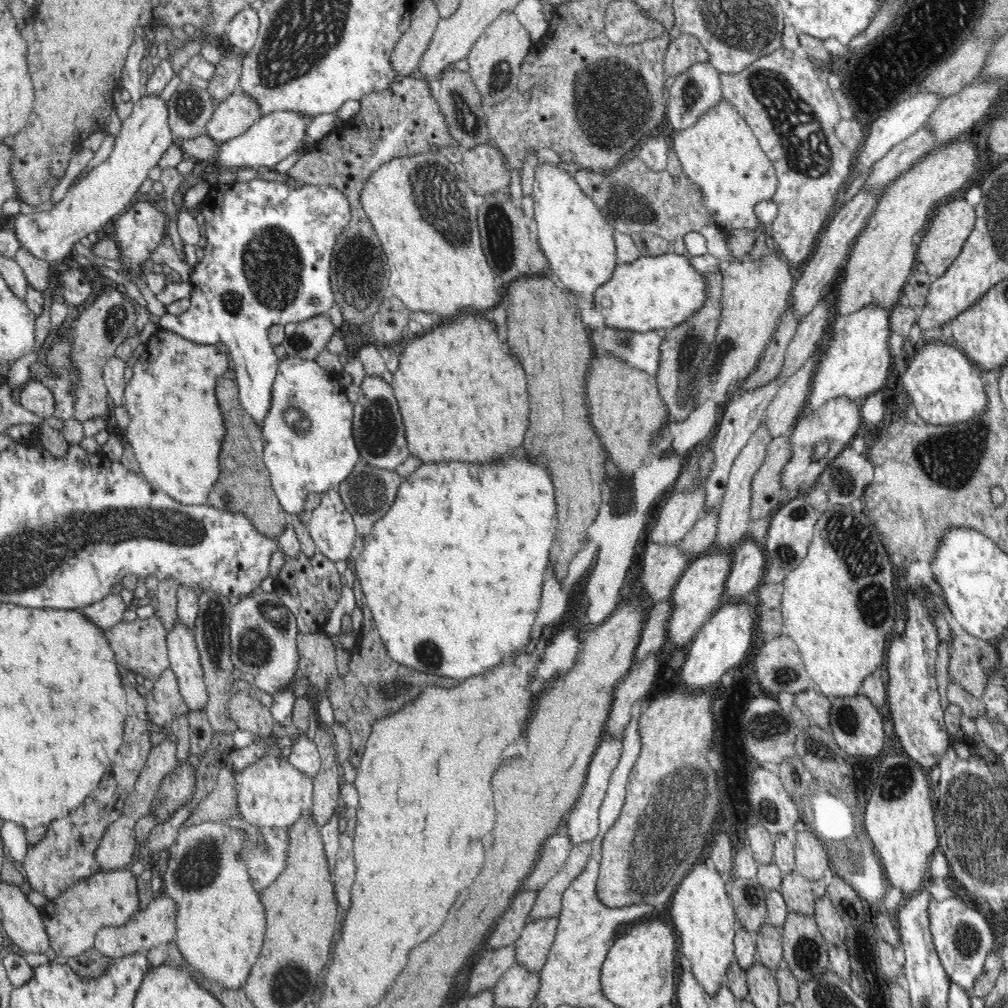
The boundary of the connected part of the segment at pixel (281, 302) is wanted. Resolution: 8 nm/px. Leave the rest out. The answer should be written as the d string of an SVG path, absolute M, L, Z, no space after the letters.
M252 179L245 183L233 183L219 184L217 181L214 183L215 188L210 188L210 191L202 202L202 212L205 220L206 230L206 245L203 247L204 256L199 261L199 265L195 270L191 270L187 283L190 285L190 303L191 307L184 311L182 314L176 316L168 313L160 318L160 324L163 328L168 329L169 332L174 332L179 336L190 340L196 344L208 344L216 345L218 342L223 342L228 346L230 351L231 360L234 361L235 370L232 373L232 377L237 382L239 388L239 400L242 407L246 410L246 413L253 420L258 423L258 427L261 429L264 418L269 414L272 403L272 384L276 381L277 373L279 372L279 360L278 356L274 353L274 346L270 343L268 338L269 328L274 324L283 324L290 322L300 322L302 320L308 320L312 316L318 316L318 314L324 314L328 312L335 302L335 293L331 289L331 260L332 255L335 254L337 248L337 242L343 229L346 228L346 224L350 222L352 218L352 212L350 212L350 202L348 198L336 190L336 188L330 185L298 185L295 187L288 186L286 183L278 181L266 181L260 179Z

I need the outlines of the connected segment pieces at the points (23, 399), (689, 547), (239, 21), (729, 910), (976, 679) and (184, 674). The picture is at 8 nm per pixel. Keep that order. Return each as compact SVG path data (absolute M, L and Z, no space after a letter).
M29 380L20 392L16 393L17 400L22 407L38 416L52 417L55 412L54 393L39 380Z
M719 506L697 520L688 534L682 538L679 543L680 551L688 555L688 559L698 558L714 545L718 532L718 514L720 514Z
M248 5L228 23L225 43L236 51L249 51L255 45L259 22L257 9Z
M704 859L696 860L692 872L688 872L688 876L681 880L670 908L670 918L677 934L680 952L694 978L710 996L714 996L720 986L728 985L728 969L732 962L737 962L732 942L738 922L728 888L727 880L715 868L710 868Z
M970 633L953 635L949 645L948 676L976 698L984 696L988 668L996 662L996 648Z
M178 622L167 634L170 659L169 672L176 675L180 694L187 710L204 710L208 704L208 689L204 684L203 668L194 633Z

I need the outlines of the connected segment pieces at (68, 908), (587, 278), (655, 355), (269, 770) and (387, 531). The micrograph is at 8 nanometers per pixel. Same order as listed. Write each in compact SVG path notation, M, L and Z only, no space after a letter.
M130 866L118 870L103 868L88 879L79 881L64 890L40 909L41 919L50 935L50 946L58 954L67 959L78 959L94 948L96 932L104 926L124 926L130 918L134 918L139 910L138 880L130 871Z
M538 163L530 199L533 200L537 240L549 268L566 288L592 303L594 292L612 278L618 263L612 225L604 218L598 205L580 190L574 175L570 175L562 165L540 167Z
M592 331L590 337L594 354L602 355L606 350L616 355L616 359L626 361L632 368L647 372L655 379L659 376L662 340L656 331L633 333L607 331L606 334L602 334L602 340L598 332Z
M269 754L232 775L235 778L240 817L259 830L290 827L312 811L313 779L292 766L290 759Z
M516 450L510 458L498 458L496 462L488 462L488 466L476 464L436 464L436 462L422 462L422 464L407 478L396 492L394 504L390 510L376 520L372 532L364 536L364 550L359 557L350 562L355 576L360 582L364 603L374 616L378 632L387 648L389 655L399 664L404 664L412 670L420 670L426 674L448 676L454 680L478 676L490 668L502 664L503 660L516 655L530 643L532 626L536 622L540 604L542 604L542 584L544 572L551 555L552 542L556 534L557 510L555 492L553 491L550 471L545 462L533 462L527 458L524 450Z

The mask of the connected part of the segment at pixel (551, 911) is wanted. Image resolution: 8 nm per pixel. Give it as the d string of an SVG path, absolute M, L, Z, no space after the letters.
M588 844L576 845L571 858L566 860L555 876L538 890L536 904L530 912L530 919L556 917L562 910L562 895L570 884L580 875L589 860Z

